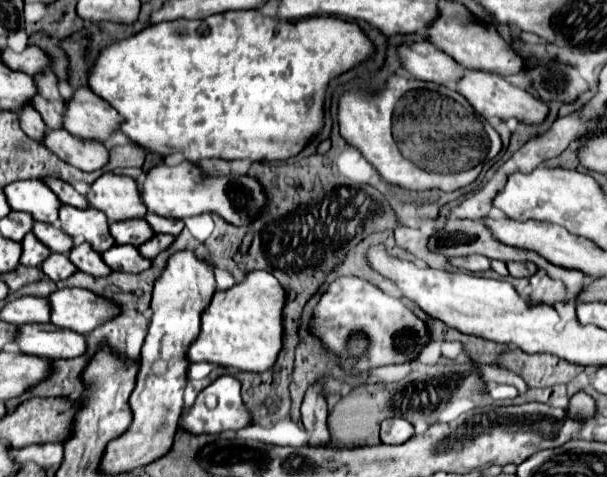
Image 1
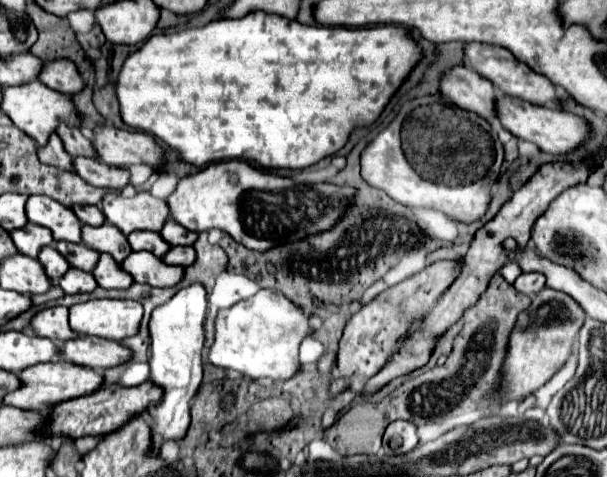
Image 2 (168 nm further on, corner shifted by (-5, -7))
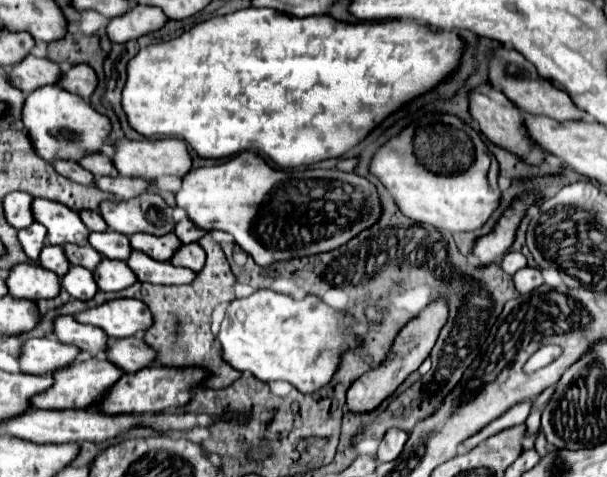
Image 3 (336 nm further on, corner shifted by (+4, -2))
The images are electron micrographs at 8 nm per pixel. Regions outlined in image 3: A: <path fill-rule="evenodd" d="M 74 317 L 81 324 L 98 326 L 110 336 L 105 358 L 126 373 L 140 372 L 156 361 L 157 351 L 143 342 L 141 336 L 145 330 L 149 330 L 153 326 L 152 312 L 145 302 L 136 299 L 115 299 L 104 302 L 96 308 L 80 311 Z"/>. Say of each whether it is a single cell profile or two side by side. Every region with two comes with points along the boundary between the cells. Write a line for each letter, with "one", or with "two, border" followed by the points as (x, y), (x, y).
A: two, border (140, 334), (127, 337), (112, 337), (110, 339)

